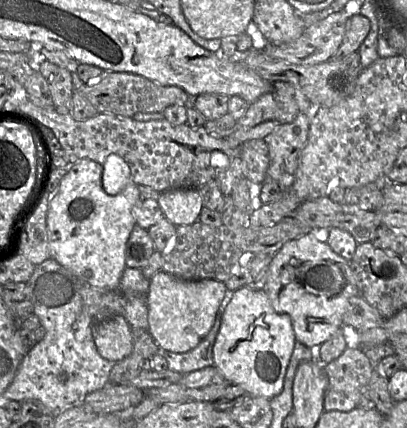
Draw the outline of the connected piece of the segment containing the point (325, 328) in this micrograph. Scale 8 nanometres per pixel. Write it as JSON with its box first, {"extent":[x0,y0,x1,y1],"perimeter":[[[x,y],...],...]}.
{"extent":[264,232,359,347],"perimeter":[[[312,232],[288,241],[273,255],[264,290],[274,310],[291,317],[296,340],[307,347],[321,346],[342,328],[344,326],[343,316],[350,299],[359,295],[350,261],[336,254],[327,242],[320,242]]]}

